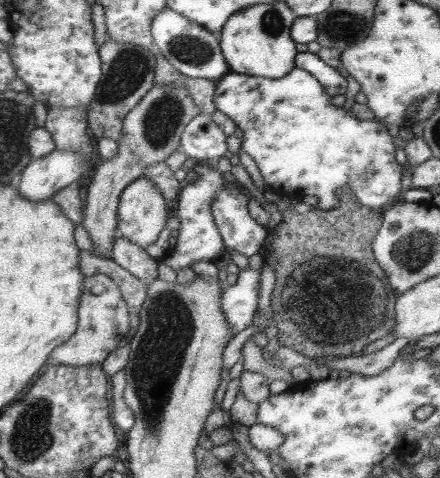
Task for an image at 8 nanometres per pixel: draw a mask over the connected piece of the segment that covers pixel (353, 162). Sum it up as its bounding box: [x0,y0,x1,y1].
[214,68,404,210]

